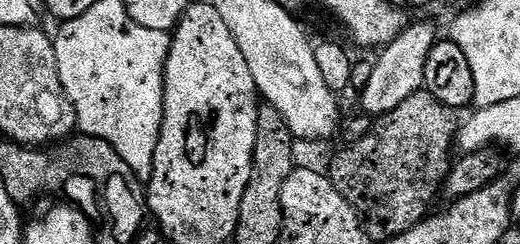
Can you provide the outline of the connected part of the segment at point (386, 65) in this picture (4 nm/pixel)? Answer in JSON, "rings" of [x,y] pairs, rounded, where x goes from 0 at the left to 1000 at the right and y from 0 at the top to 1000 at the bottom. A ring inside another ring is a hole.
{"rings":[[[821,90],[781,102],[769,148],[742,184],[731,209],[731,234],[719,250],[717,316],[690,393],[692,447],[717,484],[737,484],[756,459],[769,418],[779,418],[790,385],[808,373],[817,344],[821,234],[842,160],[844,135]]]}

